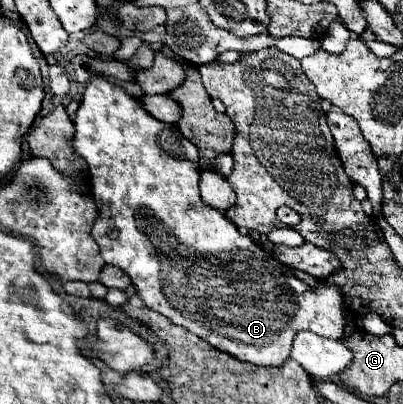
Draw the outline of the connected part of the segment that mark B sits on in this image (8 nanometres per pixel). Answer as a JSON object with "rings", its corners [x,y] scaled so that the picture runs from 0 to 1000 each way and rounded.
{"rings":[[[261,193],[216,203],[186,287],[181,361],[226,426],[231,490],[246,525],[226,584],[246,604],[256,644],[300,663],[325,688],[355,748],[385,772],[489,827],[529,861],[603,896],[663,911],[707,896],[727,837],[747,817],[777,817],[806,837],[851,832],[866,782],[851,762],[851,728],[841,728],[841,713],[811,708],[801,693],[772,713],[737,693],[717,658],[692,653],[667,624],[653,624],[653,614],[633,604],[645,592],[638,572],[618,569],[623,594],[618,584],[603,584],[578,550],[563,550],[543,520],[509,510],[494,490],[499,416],[489,361],[434,312],[370,287],[310,223],[270,208]]]}

